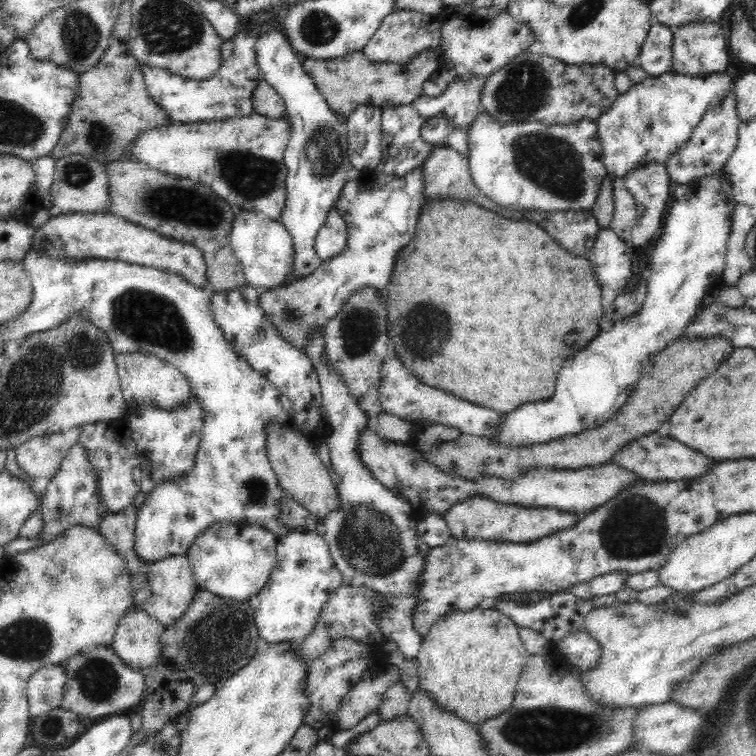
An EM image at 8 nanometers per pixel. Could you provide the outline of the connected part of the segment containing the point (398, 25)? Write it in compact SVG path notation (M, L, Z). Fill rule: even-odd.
M393 10L380 24L366 47L363 54L373 62L382 64L406 64L412 62L420 52L426 50L438 51L442 35L440 35L440 25L434 15L424 14L415 10Z

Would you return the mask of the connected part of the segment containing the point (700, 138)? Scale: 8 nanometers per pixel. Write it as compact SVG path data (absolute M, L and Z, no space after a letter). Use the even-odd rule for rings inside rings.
M730 90L720 104L704 114L700 122L694 127L690 140L685 142L665 162L664 165L668 170L670 181L684 186L722 170L737 145L739 122L739 116L736 113L736 95L733 90Z

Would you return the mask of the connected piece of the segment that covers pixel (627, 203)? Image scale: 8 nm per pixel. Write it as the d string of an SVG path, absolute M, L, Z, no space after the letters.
M622 178L614 180L613 185L615 210L609 228L616 232L622 240L629 242L637 219L635 200L630 191L625 187Z

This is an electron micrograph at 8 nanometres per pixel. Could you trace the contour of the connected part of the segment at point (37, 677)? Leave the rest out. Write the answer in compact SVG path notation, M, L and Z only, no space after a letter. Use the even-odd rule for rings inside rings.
M44 665L27 682L28 710L31 717L61 707L66 682L65 665Z

